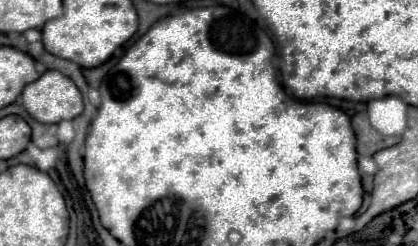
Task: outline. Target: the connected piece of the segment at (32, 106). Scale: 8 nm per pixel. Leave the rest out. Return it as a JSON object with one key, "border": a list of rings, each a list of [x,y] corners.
{"border":[[[45,71],[23,89],[23,107],[39,123],[61,123],[83,113],[83,99],[77,85],[61,71]]]}

